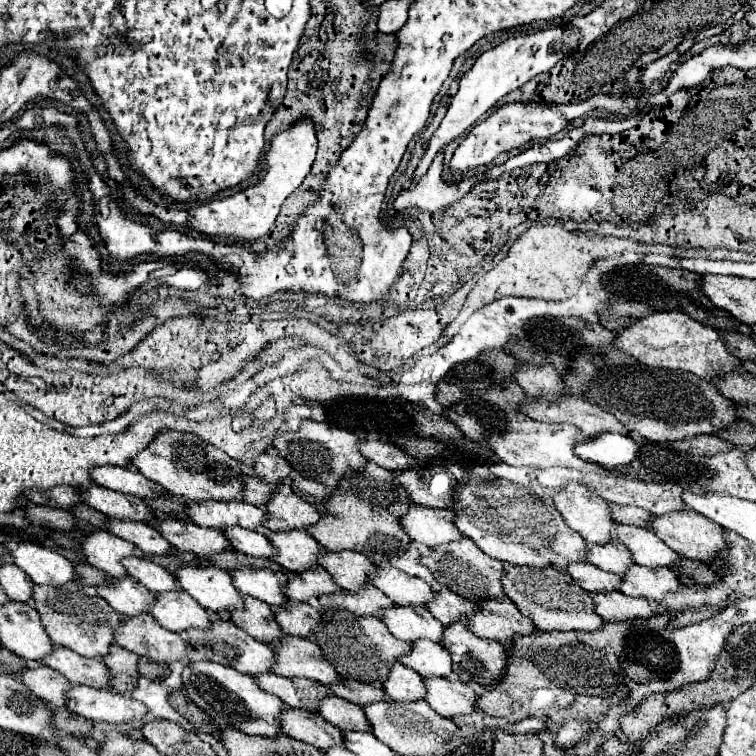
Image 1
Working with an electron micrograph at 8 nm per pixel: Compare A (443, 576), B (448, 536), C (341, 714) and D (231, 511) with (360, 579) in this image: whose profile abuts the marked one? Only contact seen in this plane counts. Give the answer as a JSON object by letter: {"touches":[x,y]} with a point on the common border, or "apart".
{"A":"apart","B":"apart","C":"apart","D":"apart"}

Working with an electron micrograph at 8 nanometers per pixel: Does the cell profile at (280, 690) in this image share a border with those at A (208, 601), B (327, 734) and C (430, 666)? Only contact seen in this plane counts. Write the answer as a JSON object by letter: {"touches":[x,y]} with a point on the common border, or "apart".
{"A":"apart","B":{"touches":[302,709]},"C":"apart"}

